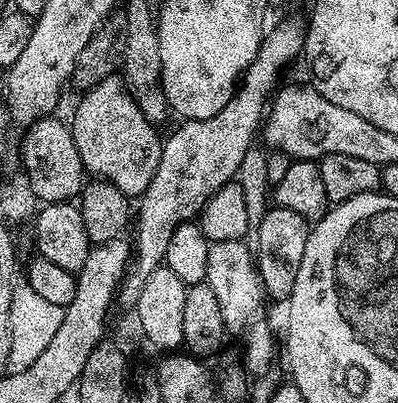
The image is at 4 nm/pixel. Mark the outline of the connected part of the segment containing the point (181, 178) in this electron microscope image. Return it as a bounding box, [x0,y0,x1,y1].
[119,18,306,307]

